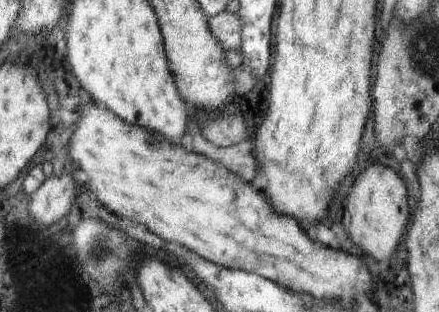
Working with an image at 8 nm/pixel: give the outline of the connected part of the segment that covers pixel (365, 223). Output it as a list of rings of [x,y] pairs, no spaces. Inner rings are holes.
[[[369,165],[353,183],[349,193],[349,211],[351,211],[351,227],[349,235],[351,239],[363,239],[365,251],[375,259],[389,259],[405,231],[405,223],[409,219],[407,209],[407,193],[405,193],[403,181],[397,177],[397,173],[383,165]]]

